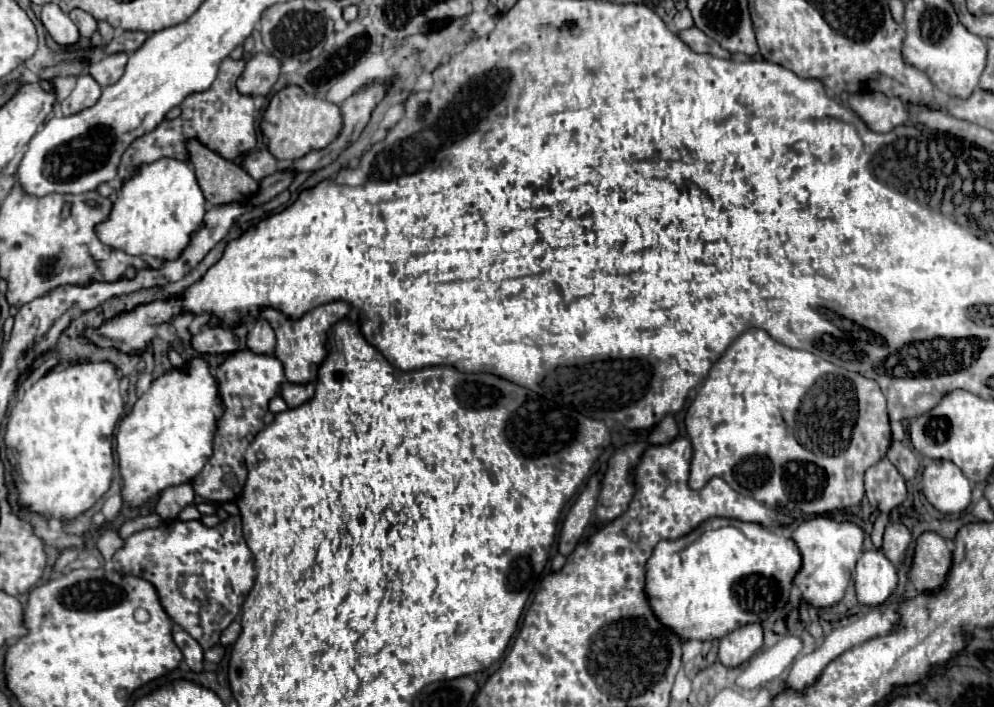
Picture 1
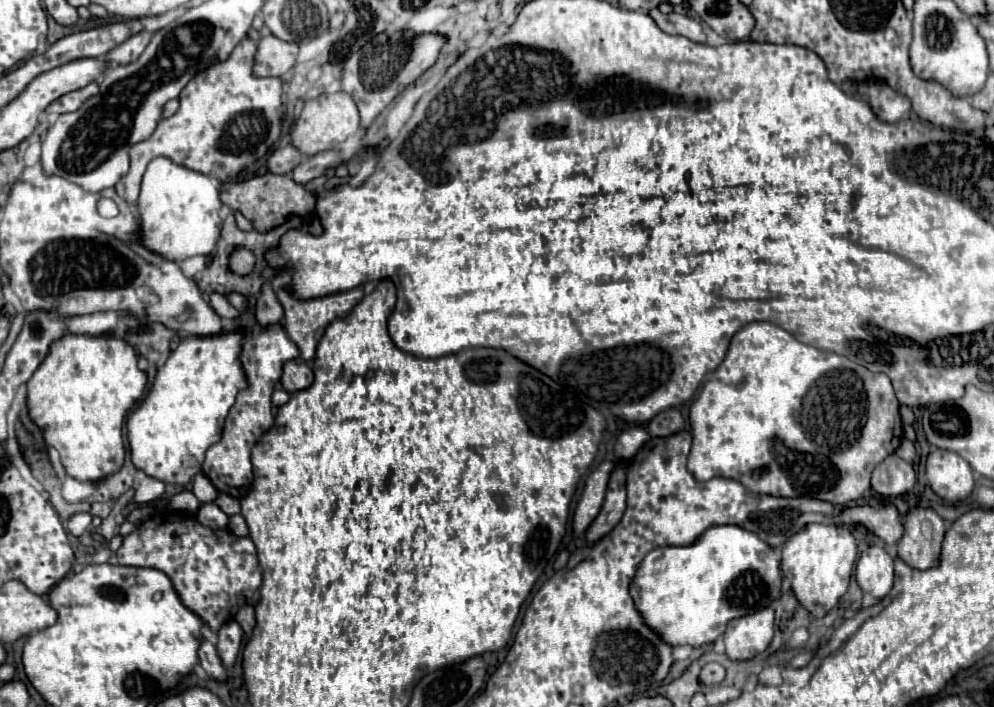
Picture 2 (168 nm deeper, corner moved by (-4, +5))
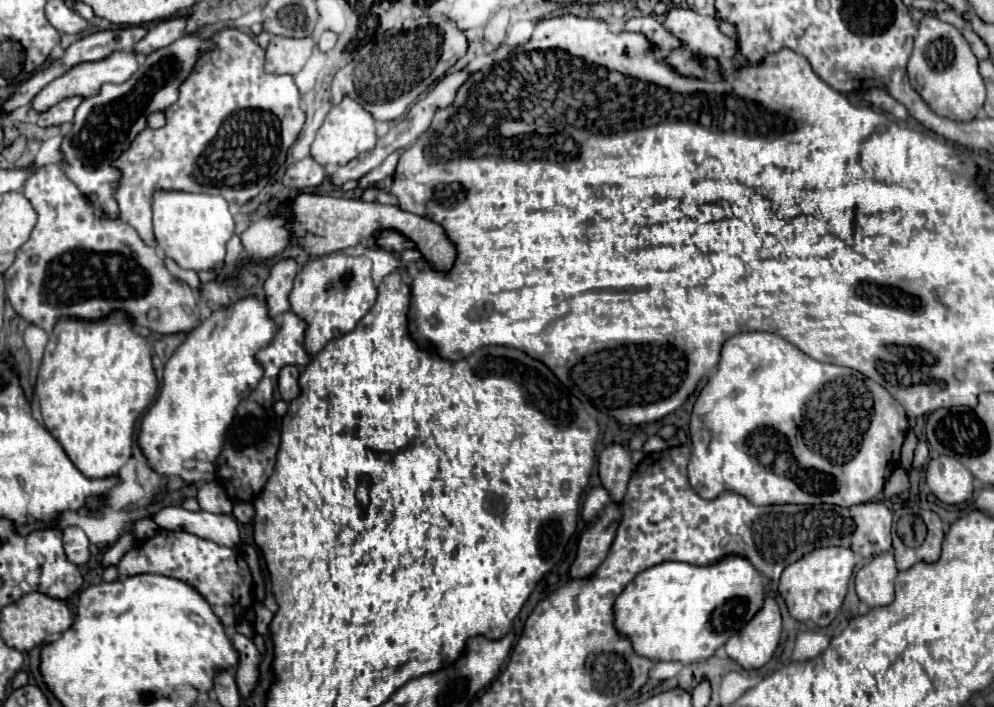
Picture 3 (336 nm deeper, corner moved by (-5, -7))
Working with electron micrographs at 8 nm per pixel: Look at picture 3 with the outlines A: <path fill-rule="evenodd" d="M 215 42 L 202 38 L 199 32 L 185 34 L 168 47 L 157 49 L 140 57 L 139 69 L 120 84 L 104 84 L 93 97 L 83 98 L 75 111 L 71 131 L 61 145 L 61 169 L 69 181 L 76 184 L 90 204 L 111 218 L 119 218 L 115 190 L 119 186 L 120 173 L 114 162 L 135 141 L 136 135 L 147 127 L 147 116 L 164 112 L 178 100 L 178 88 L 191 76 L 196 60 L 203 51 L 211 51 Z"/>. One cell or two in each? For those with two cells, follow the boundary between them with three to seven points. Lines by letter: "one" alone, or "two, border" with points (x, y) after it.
A: one

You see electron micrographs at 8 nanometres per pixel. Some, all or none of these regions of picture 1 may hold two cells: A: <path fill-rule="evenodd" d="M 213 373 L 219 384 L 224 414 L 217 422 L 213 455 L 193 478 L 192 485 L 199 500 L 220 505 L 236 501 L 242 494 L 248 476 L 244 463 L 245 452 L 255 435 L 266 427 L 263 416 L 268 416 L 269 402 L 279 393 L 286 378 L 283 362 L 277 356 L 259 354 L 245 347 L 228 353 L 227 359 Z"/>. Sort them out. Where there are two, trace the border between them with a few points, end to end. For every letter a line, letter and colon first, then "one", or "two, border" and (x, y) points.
A: one

